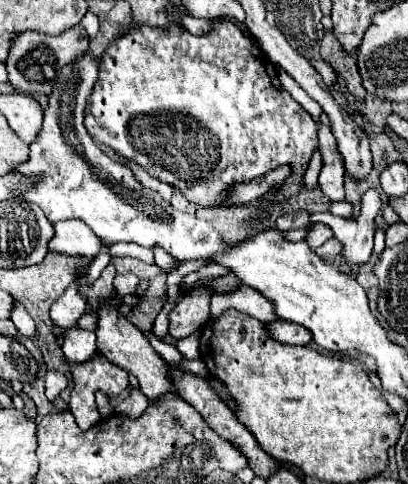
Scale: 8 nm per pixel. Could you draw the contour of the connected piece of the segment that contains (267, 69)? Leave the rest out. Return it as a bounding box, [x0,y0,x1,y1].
[84,21,318,205]

